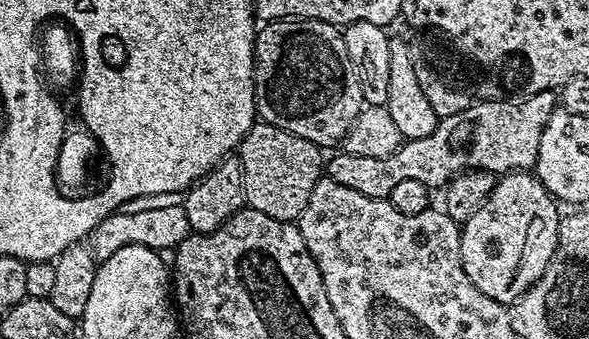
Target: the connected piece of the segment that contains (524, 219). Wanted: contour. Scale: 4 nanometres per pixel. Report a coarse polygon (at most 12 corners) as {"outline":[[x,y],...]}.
{"outline":[[506,173],[463,221],[470,283],[507,307],[538,280],[562,213]]}

